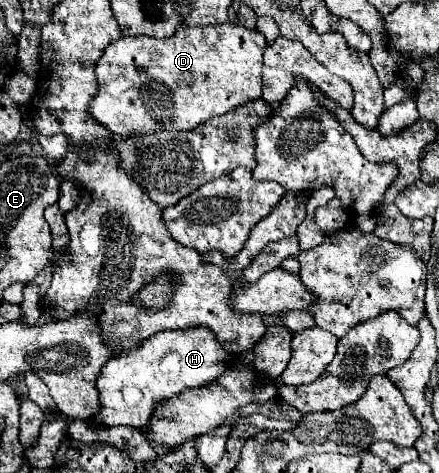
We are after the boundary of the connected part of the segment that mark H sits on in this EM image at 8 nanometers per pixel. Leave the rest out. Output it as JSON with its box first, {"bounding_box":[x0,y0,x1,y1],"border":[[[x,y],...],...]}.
{"bounding_box":[92,327,230,429],"border":[[[188,327],[176,331],[160,331],[144,339],[136,351],[124,351],[122,355],[112,357],[96,379],[100,393],[100,411],[92,421],[106,427],[112,425],[130,425],[144,429],[156,407],[156,403],[178,395],[184,389],[202,387],[204,383],[214,381],[230,365],[230,355],[222,349],[216,335],[208,327]]]}

